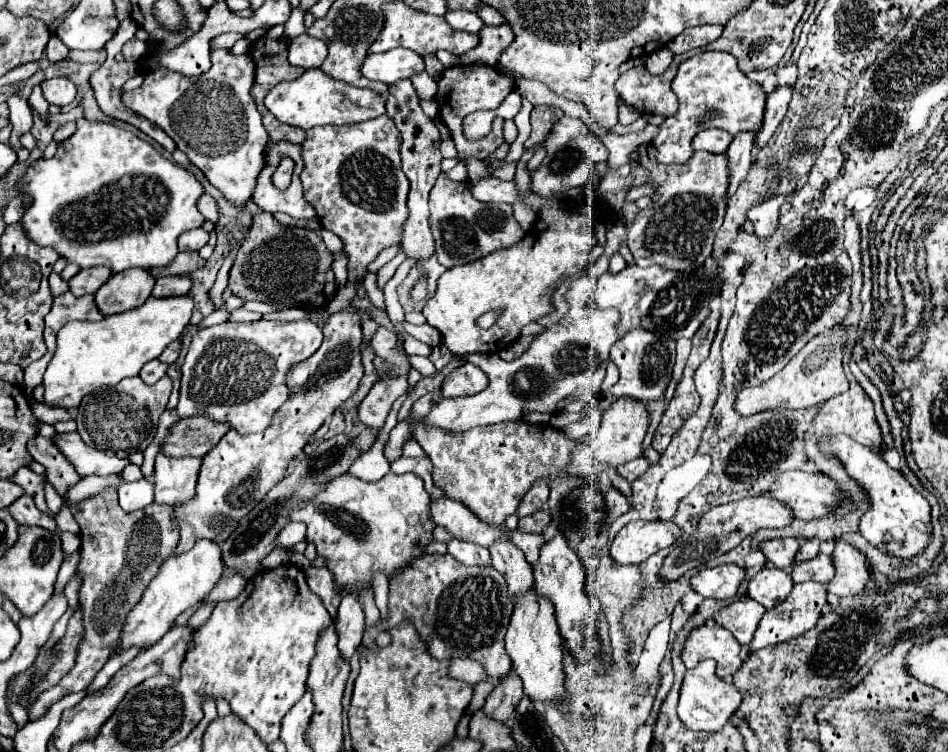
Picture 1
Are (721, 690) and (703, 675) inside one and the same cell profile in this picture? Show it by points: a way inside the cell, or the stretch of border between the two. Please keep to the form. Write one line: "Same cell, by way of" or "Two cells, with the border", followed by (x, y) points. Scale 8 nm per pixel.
Same cell, by way of (711, 686)

